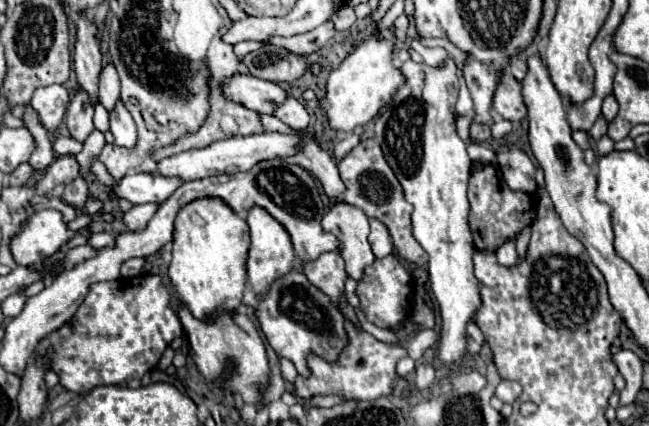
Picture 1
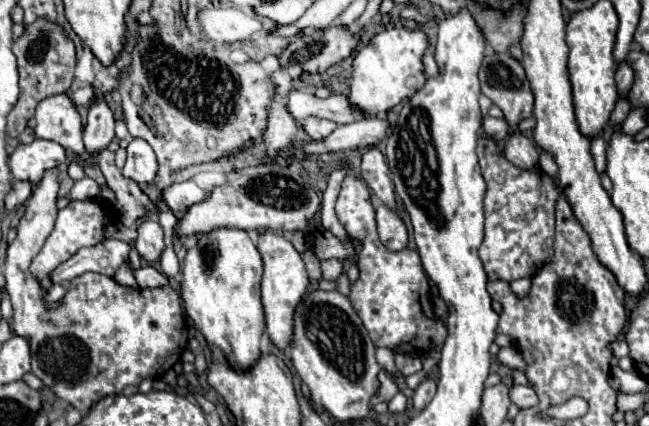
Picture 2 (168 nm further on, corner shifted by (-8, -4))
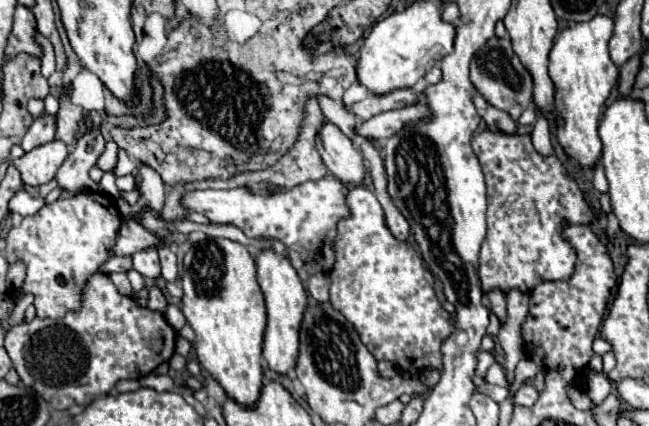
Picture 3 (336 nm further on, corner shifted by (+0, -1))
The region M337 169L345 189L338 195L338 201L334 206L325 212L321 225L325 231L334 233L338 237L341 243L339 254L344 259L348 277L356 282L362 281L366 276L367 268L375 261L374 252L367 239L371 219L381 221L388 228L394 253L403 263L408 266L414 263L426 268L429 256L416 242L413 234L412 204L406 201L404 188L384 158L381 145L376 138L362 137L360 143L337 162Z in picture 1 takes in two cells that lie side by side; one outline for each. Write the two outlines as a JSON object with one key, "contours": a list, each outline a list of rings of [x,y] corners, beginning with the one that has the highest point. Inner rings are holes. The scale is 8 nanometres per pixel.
{"contours":[[[[366,136],[362,137],[360,143],[337,162],[337,169],[345,186],[337,200],[354,205],[364,212],[369,220],[381,221],[388,228],[393,250],[397,257],[408,266],[411,266],[410,263],[414,263],[414,265],[422,265],[422,268],[426,268],[429,256],[416,242],[413,234],[412,204],[406,201],[404,188],[384,158],[381,145],[376,141],[376,138],[373,136],[370,136],[370,139],[366,139]]],[[[335,202],[325,212],[321,221],[322,227],[334,233],[341,243],[342,259],[348,277],[356,282],[366,276],[367,268],[375,261],[374,252],[368,243],[369,218],[354,205],[346,202]]]]}

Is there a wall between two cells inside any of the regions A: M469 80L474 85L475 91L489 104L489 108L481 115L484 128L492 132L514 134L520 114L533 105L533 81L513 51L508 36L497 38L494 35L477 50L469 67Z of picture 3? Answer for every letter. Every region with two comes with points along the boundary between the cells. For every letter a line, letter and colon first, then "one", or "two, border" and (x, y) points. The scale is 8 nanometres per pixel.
A: two, border (489, 105), (498, 107), (515, 122)

